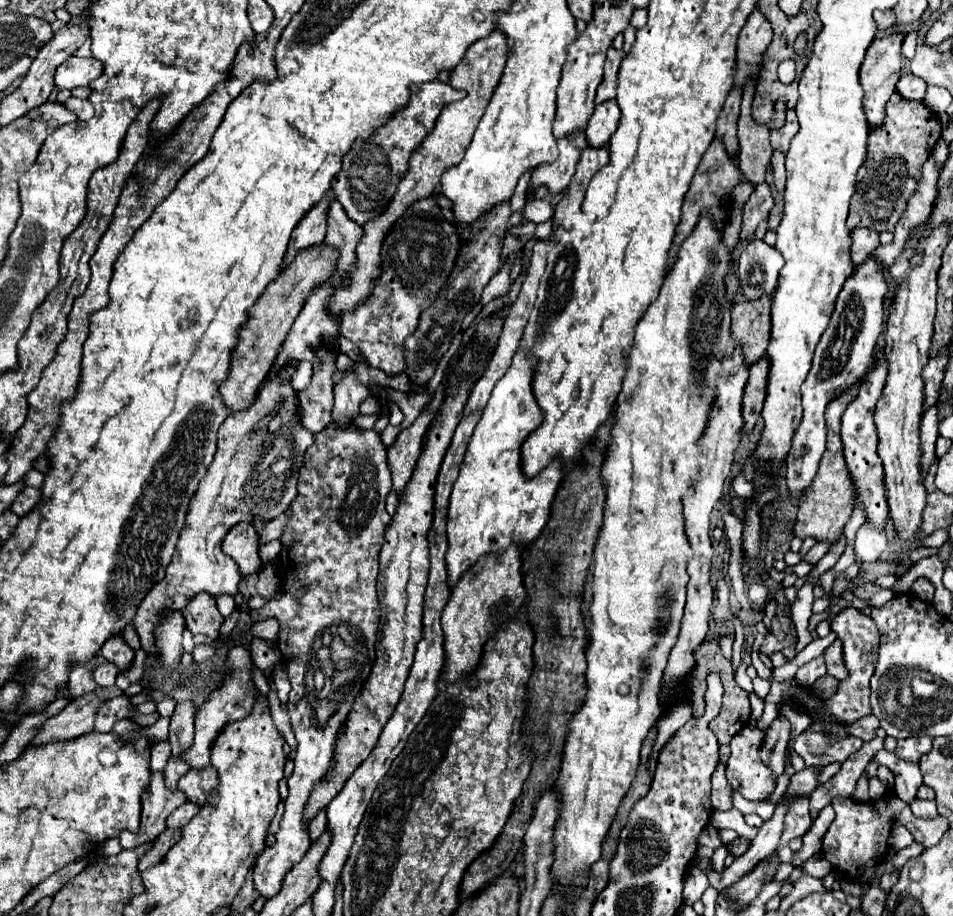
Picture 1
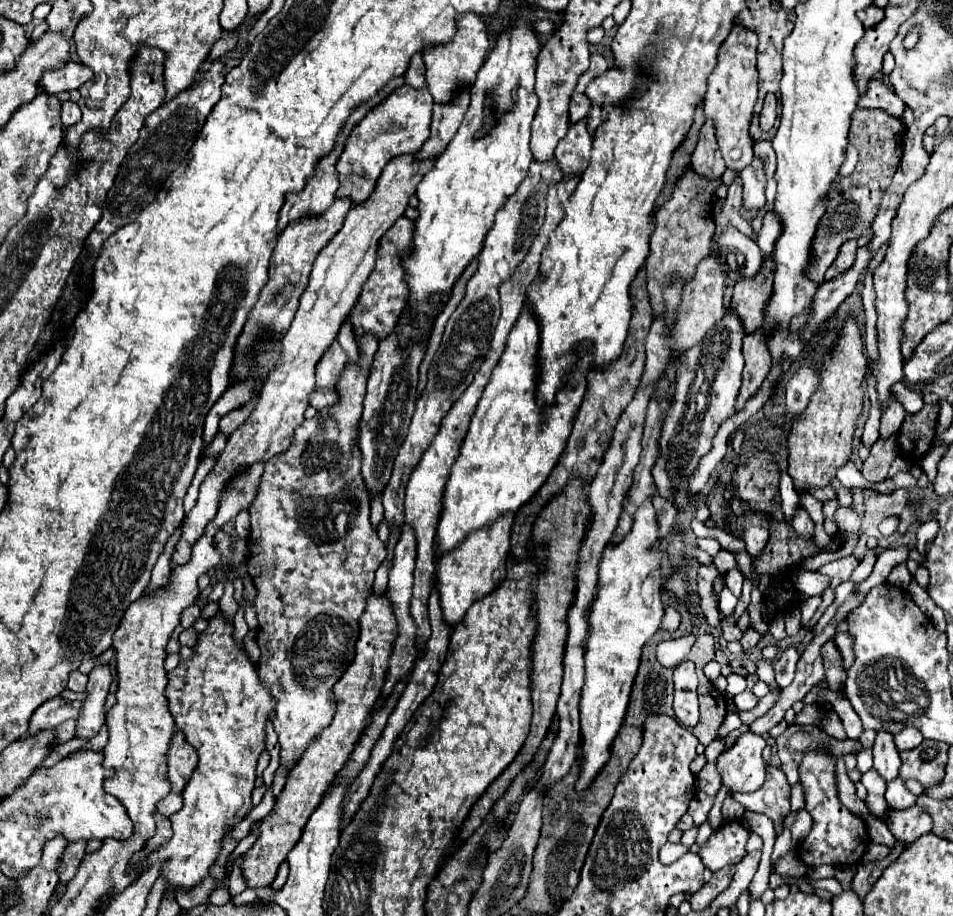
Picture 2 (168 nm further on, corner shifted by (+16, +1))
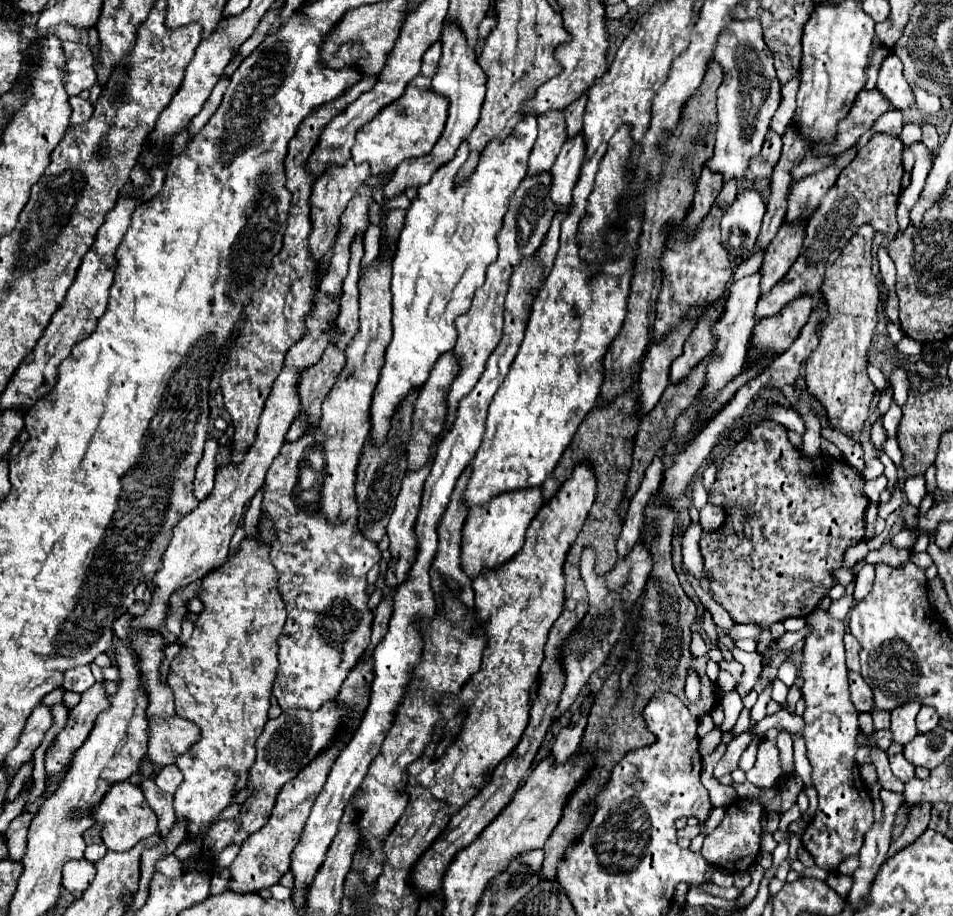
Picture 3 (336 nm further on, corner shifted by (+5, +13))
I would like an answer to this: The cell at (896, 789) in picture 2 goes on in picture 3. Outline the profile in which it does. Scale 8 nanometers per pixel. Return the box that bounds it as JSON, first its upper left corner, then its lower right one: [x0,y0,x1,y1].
[889,754,915,782]

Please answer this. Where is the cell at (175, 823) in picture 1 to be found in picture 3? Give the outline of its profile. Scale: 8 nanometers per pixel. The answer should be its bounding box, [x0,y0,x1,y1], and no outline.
[155,766,183,794]

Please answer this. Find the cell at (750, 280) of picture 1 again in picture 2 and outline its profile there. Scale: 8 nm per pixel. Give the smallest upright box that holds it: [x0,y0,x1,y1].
[720,228,764,280]

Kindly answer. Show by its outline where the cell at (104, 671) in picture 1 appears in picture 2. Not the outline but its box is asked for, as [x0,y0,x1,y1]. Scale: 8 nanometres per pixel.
[68,670,88,692]

